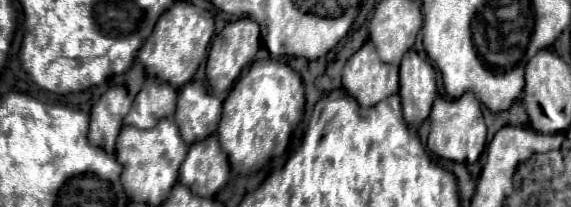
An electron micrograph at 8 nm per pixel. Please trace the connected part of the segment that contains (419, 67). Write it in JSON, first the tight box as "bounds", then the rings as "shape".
{"bounds":[400,49,436,127],"shape":[[[414,49],[404,55],[400,65],[400,99],[410,127],[422,125],[436,99],[436,71]]]}

